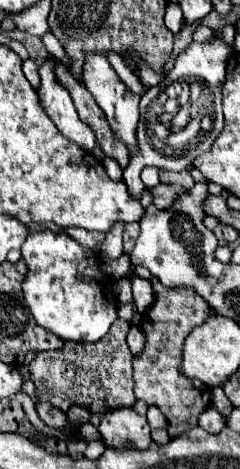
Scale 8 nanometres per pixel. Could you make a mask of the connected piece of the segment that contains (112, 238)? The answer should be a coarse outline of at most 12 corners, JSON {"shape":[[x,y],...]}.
{"shape":[[113,225],[105,235],[103,253],[117,259],[123,253],[121,245],[123,227]]}

